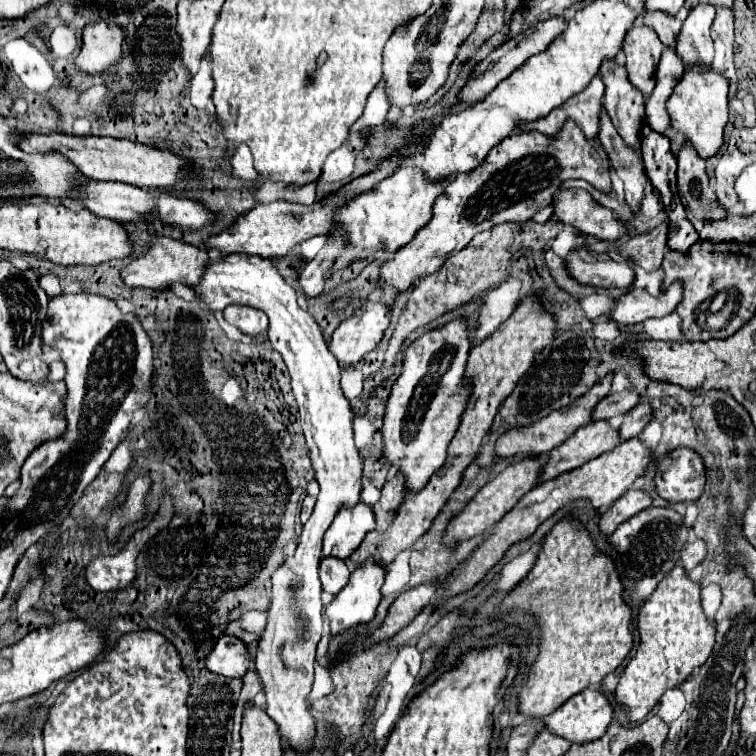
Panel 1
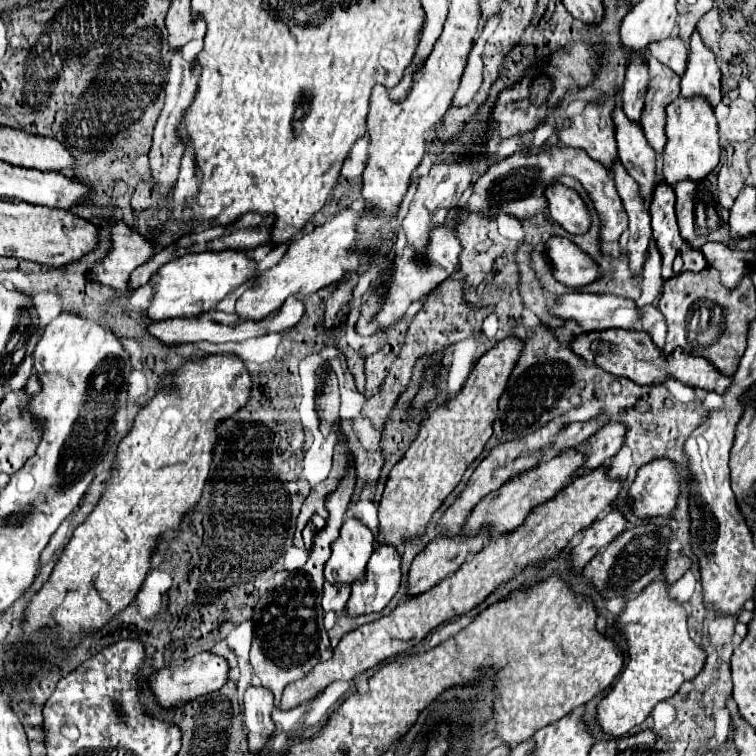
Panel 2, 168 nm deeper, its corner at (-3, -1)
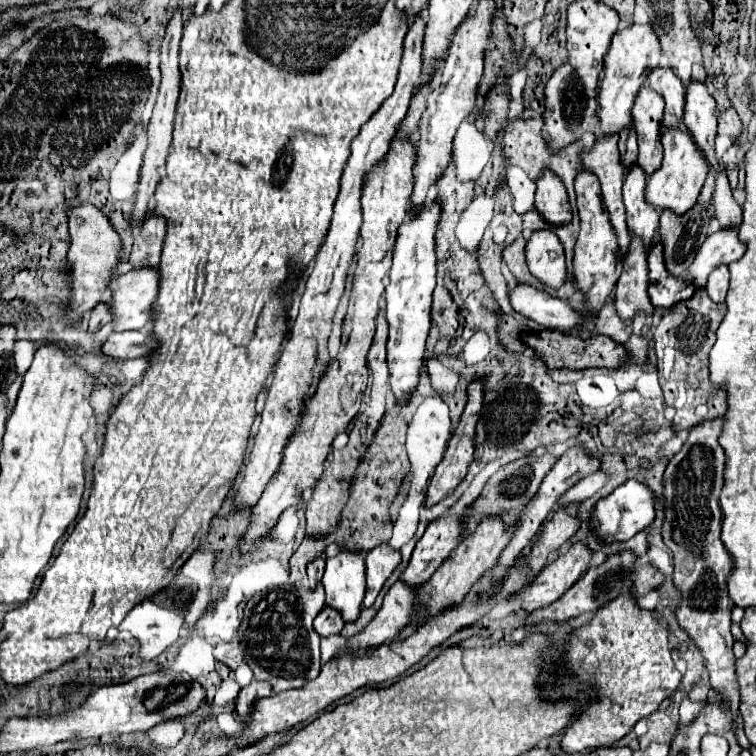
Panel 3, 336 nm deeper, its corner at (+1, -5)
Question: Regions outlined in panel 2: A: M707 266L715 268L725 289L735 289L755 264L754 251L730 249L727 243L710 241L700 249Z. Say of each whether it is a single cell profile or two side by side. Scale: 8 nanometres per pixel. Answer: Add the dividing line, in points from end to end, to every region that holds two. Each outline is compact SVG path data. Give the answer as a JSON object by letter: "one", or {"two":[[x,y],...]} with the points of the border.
{"A":"one"}

